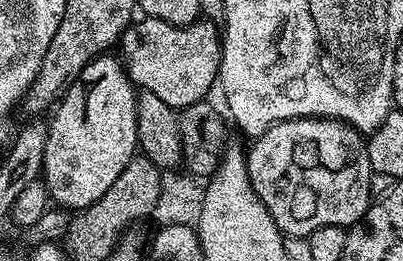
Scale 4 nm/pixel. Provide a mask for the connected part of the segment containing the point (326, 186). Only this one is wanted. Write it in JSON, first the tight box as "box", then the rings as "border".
{"box":[247,118,374,238],"border":[[[295,118],[276,122],[247,147],[250,184],[258,192],[258,200],[266,204],[266,212],[274,216],[280,233],[289,238],[307,238],[318,228],[353,226],[373,201],[374,171],[368,155],[365,135],[350,124],[333,118]]]}

